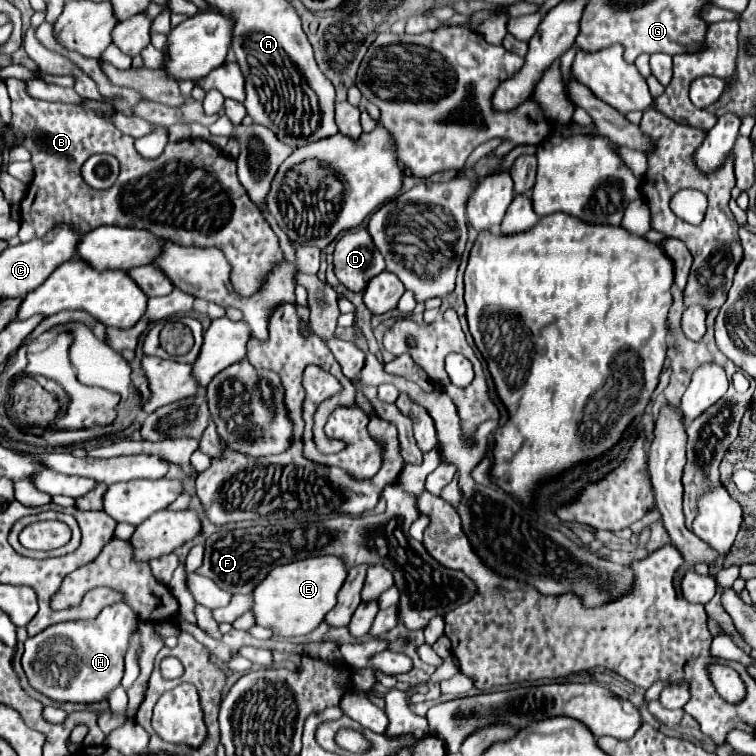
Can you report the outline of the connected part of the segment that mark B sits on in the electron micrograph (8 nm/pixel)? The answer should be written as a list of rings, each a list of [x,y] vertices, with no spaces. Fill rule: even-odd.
[[[6,79],[6,83],[8,83],[10,99],[12,99],[12,125],[18,127],[18,129],[22,129],[22,131],[26,131],[24,147],[30,149],[30,153],[32,153],[32,165],[34,165],[34,179],[32,179],[32,183],[28,185],[26,199],[20,201],[20,221],[22,221],[22,227],[20,227],[20,233],[18,233],[18,235],[20,235],[22,241],[32,241],[32,239],[44,237],[54,225],[66,223],[66,225],[70,225],[70,227],[74,227],[74,229],[78,229],[78,231],[82,231],[82,233],[88,233],[88,231],[92,231],[94,227],[100,227],[100,225],[118,225],[118,227],[146,229],[146,231],[152,231],[154,235],[160,235],[160,237],[164,237],[164,239],[168,239],[168,241],[174,241],[174,243],[178,243],[178,245],[218,247],[218,249],[224,251],[226,259],[228,259],[230,265],[232,265],[232,285],[234,285],[234,289],[236,289],[240,295],[244,295],[244,297],[256,293],[256,291],[262,287],[262,279],[264,279],[266,273],[272,269],[272,265],[284,259],[284,257],[282,257],[282,249],[280,249],[280,245],[278,245],[278,237],[274,235],[274,231],[270,229],[270,225],[266,223],[266,219],[262,217],[262,211],[250,201],[250,197],[246,195],[244,187],[240,187],[240,181],[238,181],[238,177],[236,177],[236,161],[234,161],[232,157],[224,155],[224,153],[222,153],[218,147],[214,147],[212,143],[208,143],[208,141],[204,141],[204,139],[184,139],[184,141],[178,141],[178,143],[168,143],[166,149],[164,149],[164,153],[162,153],[158,159],[142,159],[142,157],[138,155],[136,147],[134,147],[134,139],[128,137],[128,135],[122,135],[122,133],[112,125],[112,121],[110,121],[108,117],[104,117],[104,113],[110,113],[112,107],[108,107],[108,105],[104,105],[104,103],[94,103],[94,101],[88,101],[88,103],[84,103],[84,105],[48,103],[48,101],[40,101],[40,99],[30,97],[30,95],[26,93],[26,83],[24,83],[24,81]],[[96,153],[112,153],[112,155],[120,161],[118,181],[116,181],[110,189],[106,189],[106,191],[98,191],[98,189],[92,189],[90,185],[86,185],[84,179],[82,179],[82,173],[80,173],[84,161],[86,161],[90,155],[96,155]]]

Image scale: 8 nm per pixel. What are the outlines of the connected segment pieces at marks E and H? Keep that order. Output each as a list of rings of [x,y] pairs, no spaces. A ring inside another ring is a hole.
[[[334,555],[308,557],[272,569],[270,575],[254,589],[252,611],[256,615],[256,623],[282,637],[298,637],[314,631],[336,605],[336,593],[340,591],[346,575],[346,565]]]
[[[114,603],[106,609],[102,609],[102,615],[98,615],[92,621],[84,623],[58,623],[54,627],[48,627],[46,631],[28,637],[22,655],[22,667],[26,671],[26,677],[34,689],[44,693],[46,697],[54,701],[70,701],[70,703],[96,703],[108,697],[108,693],[120,685],[120,679],[124,675],[124,655],[128,651],[128,639],[132,631],[138,627],[138,617],[126,603]]]

